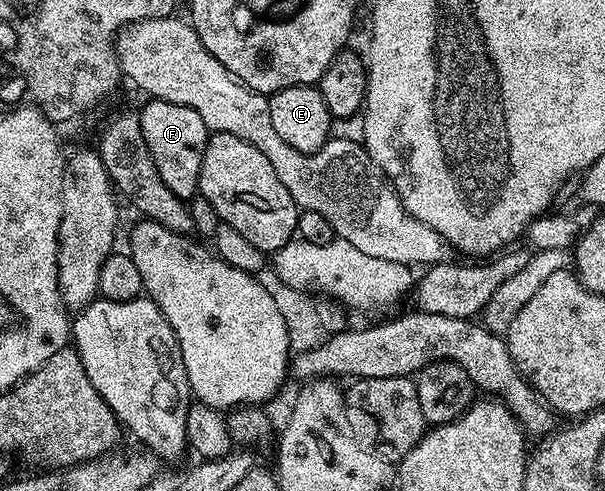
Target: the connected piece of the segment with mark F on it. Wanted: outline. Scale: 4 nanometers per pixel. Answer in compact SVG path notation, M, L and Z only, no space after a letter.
M153 99L145 103L147 105L140 109L142 130L148 143L148 151L152 151L156 171L160 171L160 179L168 183L168 191L172 191L172 195L183 199L193 198L198 193L200 167L210 130L206 128L204 119L200 119L196 111L192 111L192 107L180 107L180 103Z

